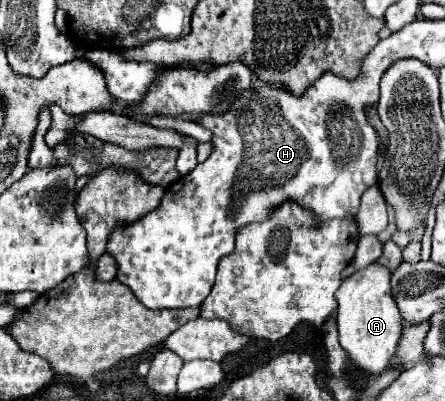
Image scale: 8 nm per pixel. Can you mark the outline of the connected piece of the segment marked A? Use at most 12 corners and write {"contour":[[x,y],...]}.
{"contour":[[374,262],[336,292],[340,346],[364,376],[390,366],[402,318]]}

